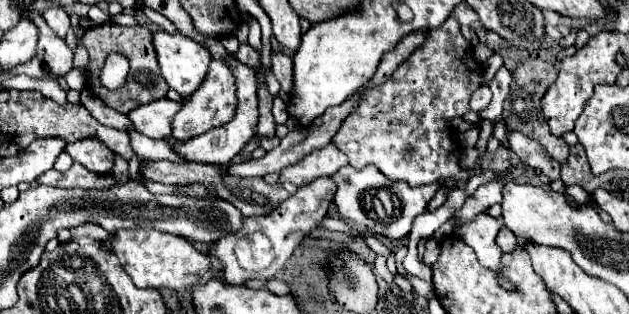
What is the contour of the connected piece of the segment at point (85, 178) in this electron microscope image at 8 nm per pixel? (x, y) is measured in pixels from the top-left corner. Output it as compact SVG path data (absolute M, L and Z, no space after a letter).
M73 162L73 166L65 172L59 174L57 170L49 170L43 176L37 178L37 184L49 184L49 186L59 186L59 188L83 188L83 190L107 190L115 186L115 176L113 174L91 174L85 166L79 166L79 162Z

